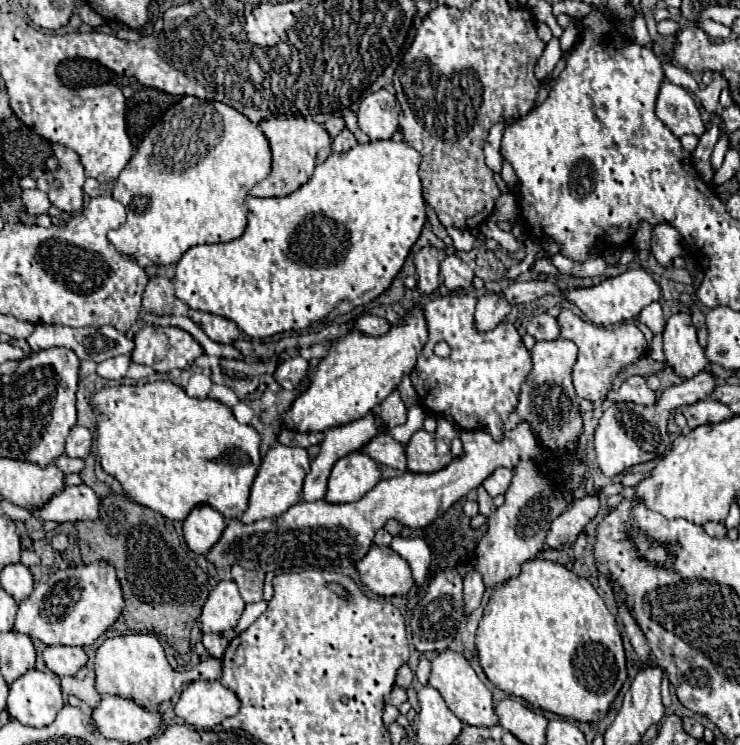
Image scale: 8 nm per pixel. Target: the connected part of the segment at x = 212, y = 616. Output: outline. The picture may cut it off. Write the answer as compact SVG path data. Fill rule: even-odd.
M220 581L202 607L202 633L224 633L236 627L244 607L238 585L234 581Z

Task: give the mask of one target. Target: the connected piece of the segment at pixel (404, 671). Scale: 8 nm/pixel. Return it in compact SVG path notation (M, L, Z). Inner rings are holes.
M404 663L400 669L398 669L398 675L396 675L396 685L402 687L402 689L408 689L412 685L412 677L414 673L410 671L410 667Z

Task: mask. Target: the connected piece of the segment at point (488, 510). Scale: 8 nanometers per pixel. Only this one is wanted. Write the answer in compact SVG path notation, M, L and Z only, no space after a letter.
M478 487L478 505L480 505L480 513L490 517L496 511L496 505L492 503L492 497L488 497L488 493L484 491L484 487Z

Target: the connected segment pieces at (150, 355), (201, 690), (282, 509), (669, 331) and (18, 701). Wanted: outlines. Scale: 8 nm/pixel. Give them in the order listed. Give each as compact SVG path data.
M146 325L136 333L130 357L134 363L148 365L158 373L170 373L174 369L186 369L202 353L204 349L190 333L178 327Z
M192 681L176 703L176 715L196 729L214 729L240 711L238 695L214 681Z
M280 443L276 447L270 447L262 459L262 465L260 465L258 475L252 485L248 509L240 517L240 521L244 525L250 525L250 523L256 523L262 519L274 519L274 517L286 513L290 507L298 505L302 501L302 485L304 485L304 477L306 477L308 469L310 469L308 449L304 449L300 445L288 447L288 445L280 445Z
M676 313L668 319L664 327L664 355L666 363L682 379L692 379L708 365L688 313Z
M28 669L10 683L8 713L22 725L46 727L64 707L58 679L50 671Z

